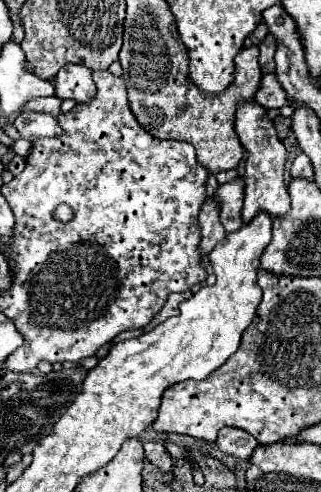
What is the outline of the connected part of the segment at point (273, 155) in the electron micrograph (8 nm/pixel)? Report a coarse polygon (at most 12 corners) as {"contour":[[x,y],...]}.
{"contour":[[265,108],[237,110],[247,152],[243,224],[285,216],[287,150]]}

